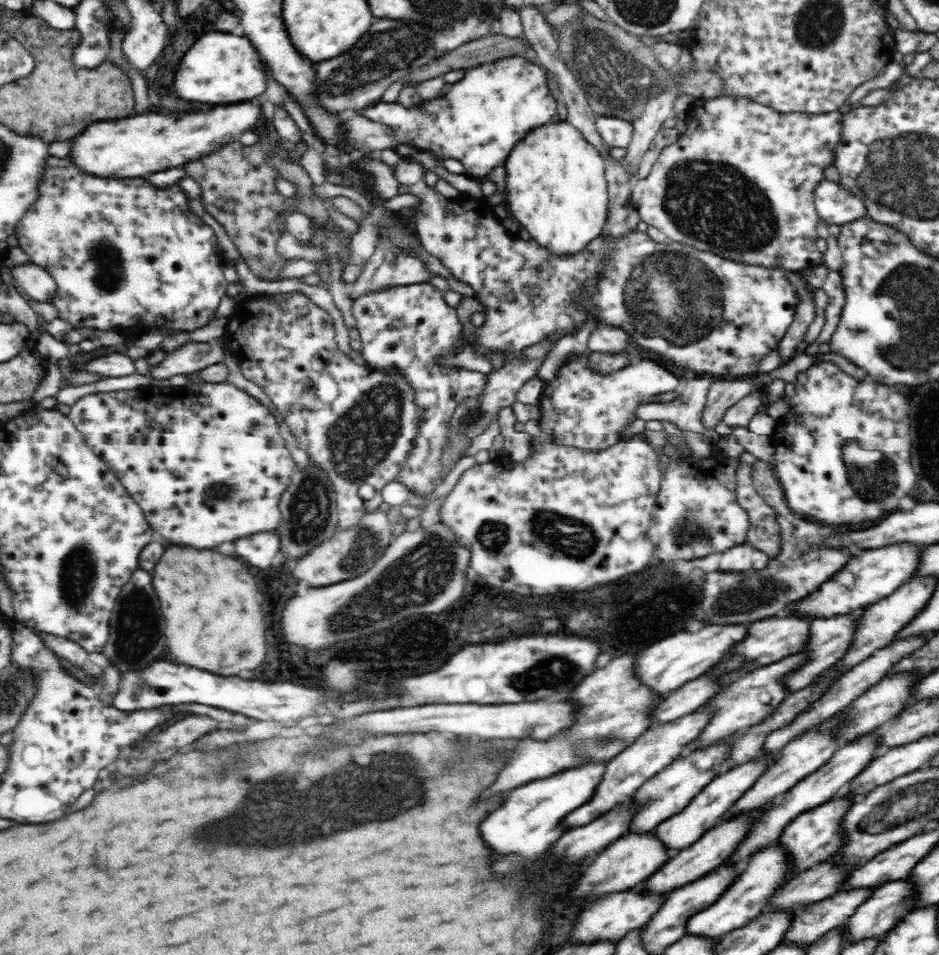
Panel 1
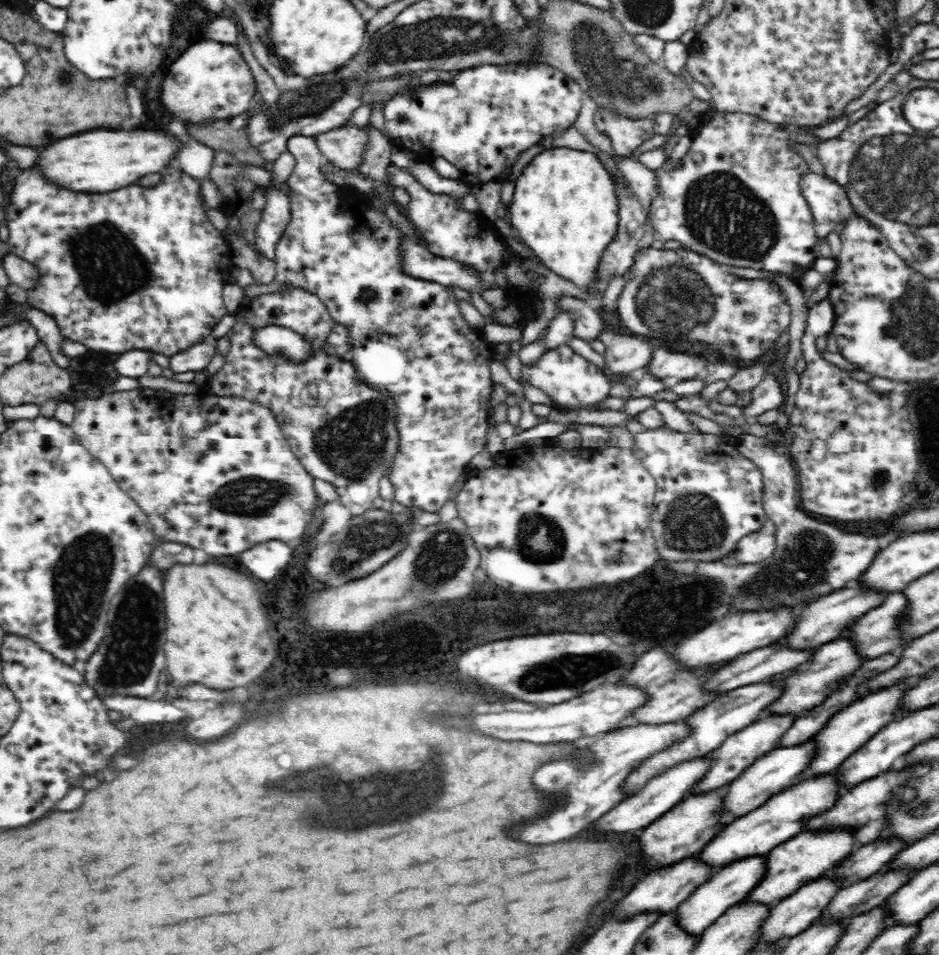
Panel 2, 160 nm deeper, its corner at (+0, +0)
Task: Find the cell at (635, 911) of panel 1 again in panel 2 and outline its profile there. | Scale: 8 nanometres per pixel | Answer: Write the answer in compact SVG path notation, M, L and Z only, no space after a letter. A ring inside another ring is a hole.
M686 858L678 864L672 864L664 870L658 870L654 874L648 874L642 882L638 882L630 894L618 904L614 910L614 916L632 916L638 912L661 913L662 915L674 912L677 906L684 902L702 883L708 882L712 878L714 871L720 870L720 866L706 866L702 862L696 862L696 858Z

